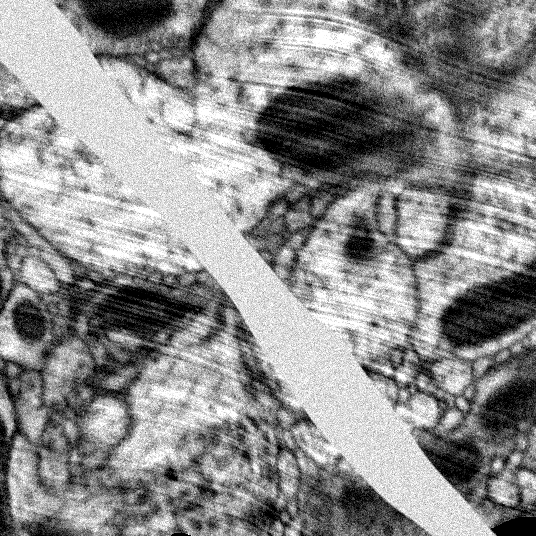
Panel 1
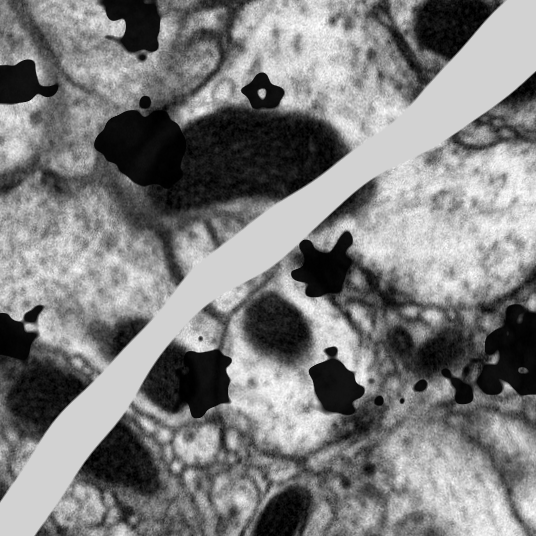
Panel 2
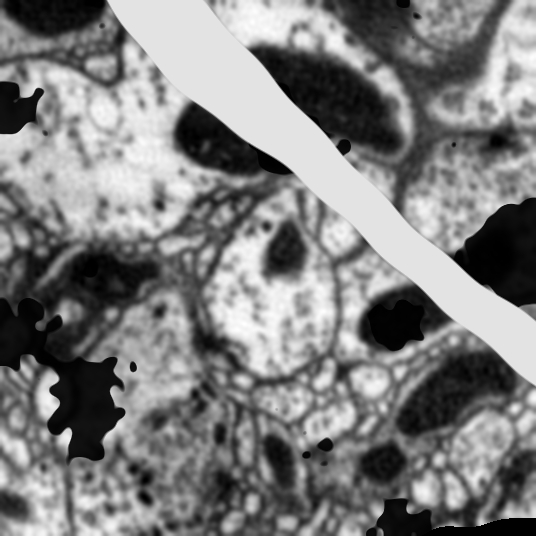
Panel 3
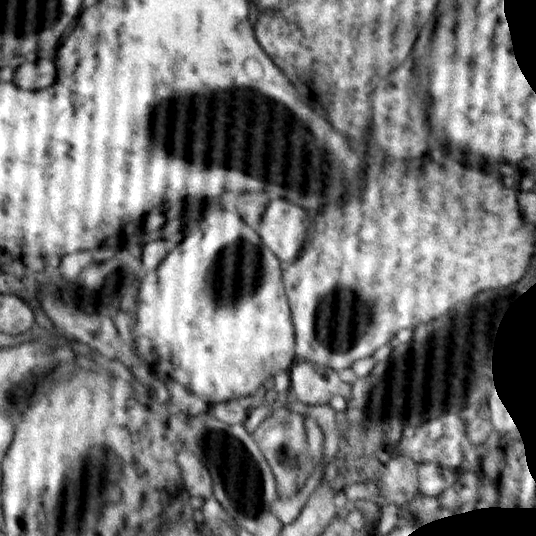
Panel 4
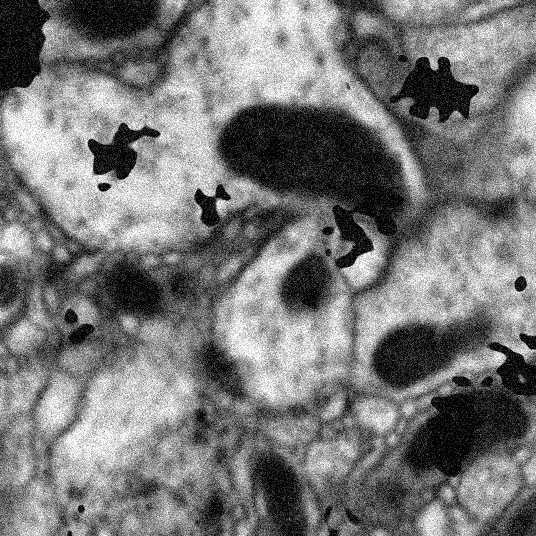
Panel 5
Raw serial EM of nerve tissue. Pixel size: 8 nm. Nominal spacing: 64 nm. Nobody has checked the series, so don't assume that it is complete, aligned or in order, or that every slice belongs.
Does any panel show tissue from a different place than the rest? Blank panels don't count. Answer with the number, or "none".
none

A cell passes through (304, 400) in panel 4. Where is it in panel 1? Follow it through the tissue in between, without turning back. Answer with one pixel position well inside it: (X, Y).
(452, 376)

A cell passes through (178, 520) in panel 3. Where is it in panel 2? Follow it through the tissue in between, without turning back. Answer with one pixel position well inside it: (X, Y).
(425, 534)

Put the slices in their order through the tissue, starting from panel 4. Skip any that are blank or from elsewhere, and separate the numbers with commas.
4, 2, 5, 3, 1

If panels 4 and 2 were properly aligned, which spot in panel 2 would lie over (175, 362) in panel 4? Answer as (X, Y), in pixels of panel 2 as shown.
(340, 422)

